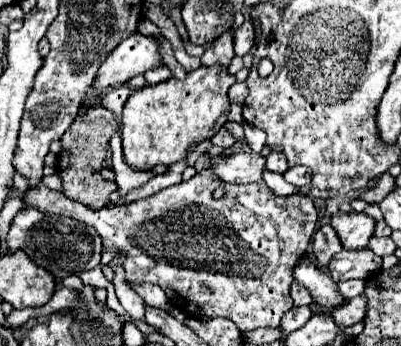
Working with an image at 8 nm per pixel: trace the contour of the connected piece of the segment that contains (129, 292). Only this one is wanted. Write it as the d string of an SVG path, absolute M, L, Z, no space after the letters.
M115 257L113 263L109 263L115 271L115 291L117 291L117 299L121 303L121 307L133 317L133 319L143 319L145 313L145 301L127 285L123 271L119 269L119 261L123 261L123 257Z

